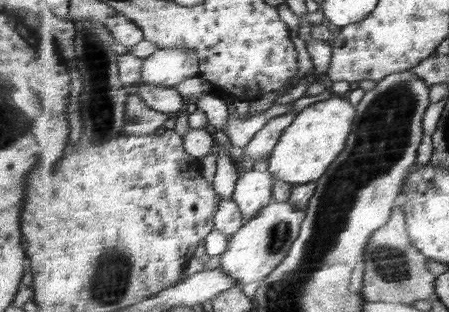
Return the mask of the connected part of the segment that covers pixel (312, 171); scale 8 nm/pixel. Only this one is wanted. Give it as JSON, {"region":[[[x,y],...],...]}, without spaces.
{"region":[[[338,95],[307,107],[283,133],[272,158],[268,160],[269,170],[277,179],[294,185],[318,181],[346,150],[357,118],[358,106]]]}

